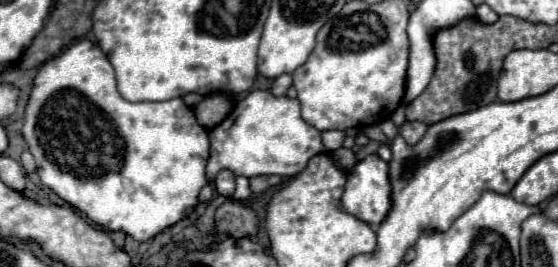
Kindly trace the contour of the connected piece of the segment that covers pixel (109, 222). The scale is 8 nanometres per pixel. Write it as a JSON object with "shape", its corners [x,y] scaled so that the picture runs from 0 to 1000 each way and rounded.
{"shape":[[[145,142],[145,150],[131,157],[106,210],[84,225],[70,255],[70,270],[63,285],[56,367],[52,367],[48,404],[45,404],[41,517],[48,524],[52,562],[63,584],[66,652],[70,652],[77,697],[91,704],[106,742],[113,742],[120,764],[127,764],[131,779],[149,794],[174,846],[181,846],[188,861],[199,861],[199,869],[231,876],[231,884],[238,884],[249,906],[263,906],[263,899],[278,891],[285,869],[292,869],[303,846],[310,846],[321,824],[328,824],[328,794],[339,772],[353,772],[357,764],[357,712],[371,689],[367,614],[371,614],[371,577],[375,577],[375,502],[371,502],[371,487],[364,472],[357,472],[346,412],[324,367],[310,367],[310,375],[299,375],[299,382],[228,382],[224,367],[217,367],[210,330],[206,330],[203,247],[195,240],[195,225],[185,202],[185,187],[170,157],[163,157],[159,142]]]}

